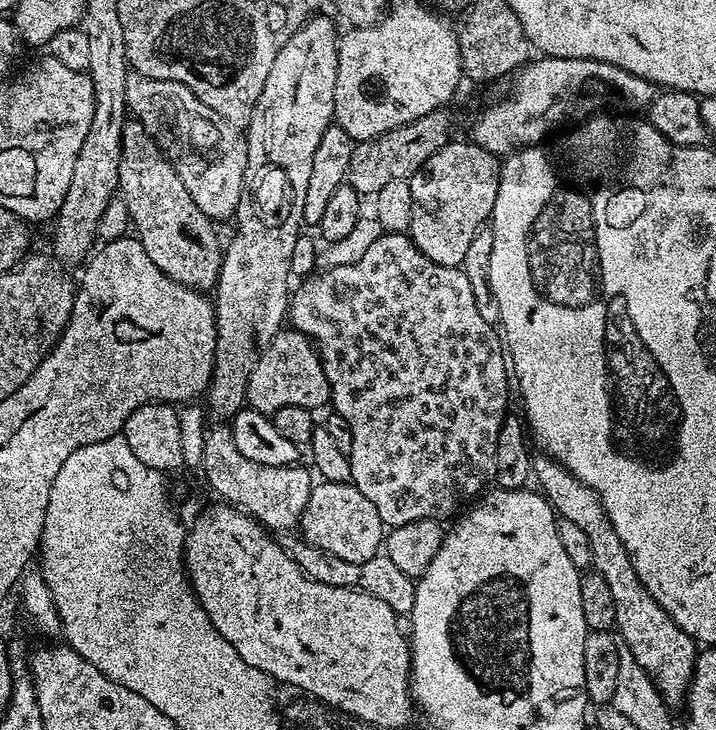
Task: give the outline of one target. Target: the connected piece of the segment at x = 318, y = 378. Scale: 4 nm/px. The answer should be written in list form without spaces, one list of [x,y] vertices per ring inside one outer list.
[[[288,326],[276,333],[264,351],[248,379],[247,407],[265,414],[282,410],[282,406],[302,406],[319,410],[330,400],[330,386],[326,370],[320,361],[320,353],[306,334]]]

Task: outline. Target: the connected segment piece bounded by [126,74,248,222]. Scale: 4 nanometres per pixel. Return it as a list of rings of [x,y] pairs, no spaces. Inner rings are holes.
[[[136,74],[129,75],[126,82],[126,98],[129,113],[139,114],[145,121],[158,119],[163,108],[172,108],[176,100],[180,100],[180,109],[177,110],[176,117],[172,120],[172,132],[180,139],[180,145],[176,148],[176,156],[174,155],[174,163],[177,174],[182,178],[182,186],[186,186],[190,198],[194,198],[194,206],[198,206],[198,210],[202,210],[202,214],[206,214],[208,219],[221,222],[220,220],[235,217],[246,178],[247,135],[230,122],[226,122],[222,114],[210,110],[210,106],[203,104],[186,86],[173,80],[149,80]]]

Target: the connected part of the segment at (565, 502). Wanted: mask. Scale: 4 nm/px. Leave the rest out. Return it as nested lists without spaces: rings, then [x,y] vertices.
[[[547,454],[533,455],[532,476],[540,483],[539,491],[548,500],[548,505],[553,508],[557,517],[576,523],[586,533],[586,538],[590,541],[592,568],[602,574],[602,578],[606,578],[610,595],[614,598],[615,631],[619,639],[626,644],[637,666],[656,684],[665,704],[683,705],[688,695],[688,683],[692,681],[692,668],[696,665],[697,641],[693,640],[690,634],[683,632],[669,618],[666,610],[662,610],[662,606],[654,602],[646,586],[642,586],[634,570],[634,562],[630,562],[630,554],[626,546],[622,546],[622,538],[618,538],[618,530],[614,530],[602,506],[600,495],[590,490],[590,486],[583,484],[573,472],[563,468]]]

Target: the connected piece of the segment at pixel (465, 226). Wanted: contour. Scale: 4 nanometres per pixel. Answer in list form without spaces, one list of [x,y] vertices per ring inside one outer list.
[[[453,139],[430,154],[408,181],[412,202],[412,240],[430,262],[451,268],[461,267],[470,242],[480,228],[491,221],[502,167],[497,153],[487,152],[482,146],[464,140]]]

